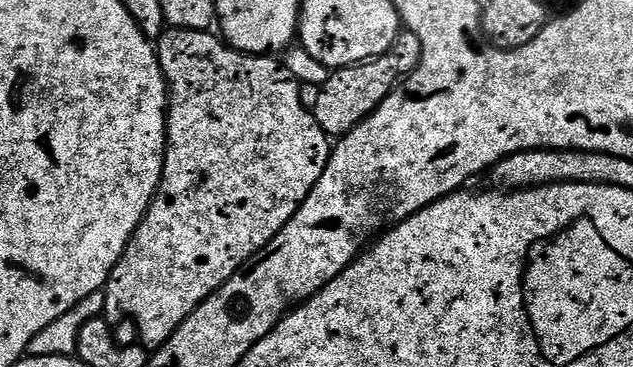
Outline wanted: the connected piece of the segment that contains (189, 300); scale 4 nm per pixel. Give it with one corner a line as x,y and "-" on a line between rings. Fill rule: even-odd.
186,29
165,30
158,40
156,56
160,59
160,68
168,82
168,147
164,150
162,177
144,220
132,234
131,241
126,245
118,265
114,265
103,290
103,318
113,325
119,325
123,319
132,319
137,333
140,334
139,342
149,349
162,346
180,328
182,321
186,321
186,317
190,317
190,313
194,313
194,309
202,305
202,301
209,299
246,260
257,255
288,224
290,217
294,217
296,210
306,201
314,185
318,185
318,177
322,177
330,154
330,137
320,128
306,103
304,107
300,100
301,84
297,83
279,58
236,51
211,30

